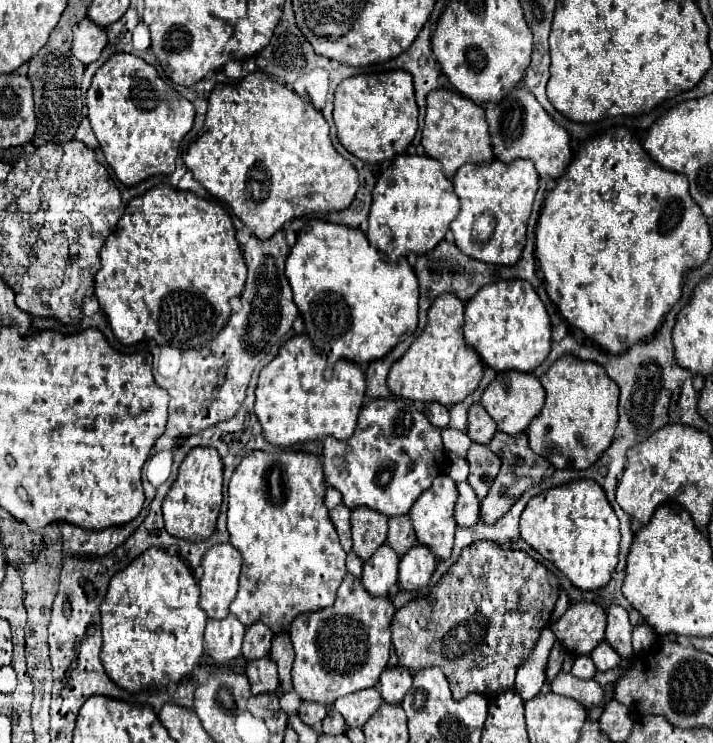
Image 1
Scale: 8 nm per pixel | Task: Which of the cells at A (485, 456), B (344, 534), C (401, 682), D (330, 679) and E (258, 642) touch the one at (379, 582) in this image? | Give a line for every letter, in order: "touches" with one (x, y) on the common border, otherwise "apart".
A: apart
B: apart
C: apart
D: touches (368, 592)
E: apart

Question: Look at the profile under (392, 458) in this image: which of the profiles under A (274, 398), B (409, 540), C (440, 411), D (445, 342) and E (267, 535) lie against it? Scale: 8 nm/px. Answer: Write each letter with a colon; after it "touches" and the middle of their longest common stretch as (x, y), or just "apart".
A: touches (353, 430)
B: touches (398, 514)
C: touches (430, 421)
D: touches (404, 397)
E: touches (322, 472)

